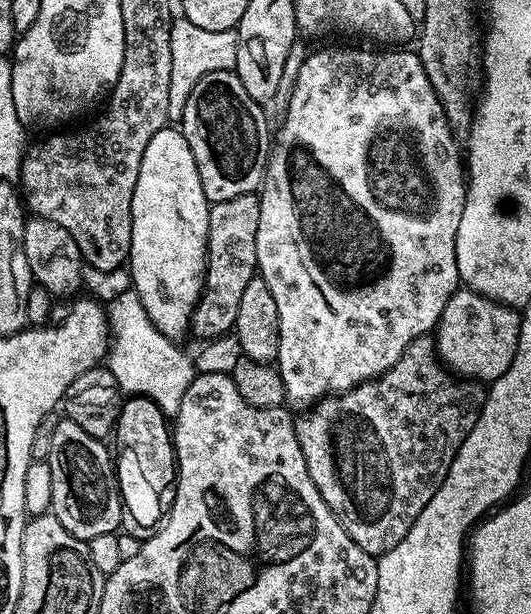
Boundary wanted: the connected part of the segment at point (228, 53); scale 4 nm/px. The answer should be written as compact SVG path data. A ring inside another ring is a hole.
M178 18L170 25L172 42L172 82L168 82L168 117L171 121L181 121L184 106L188 106L188 94L192 86L204 78L204 74L229 72L236 66L236 46L238 34L235 29L204 30L201 26L192 26L185 18Z

